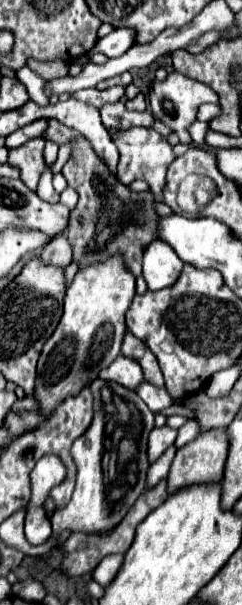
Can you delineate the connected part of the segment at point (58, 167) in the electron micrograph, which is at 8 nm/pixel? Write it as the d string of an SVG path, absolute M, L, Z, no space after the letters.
M69 142L59 148L57 160L52 167L53 175L62 170L63 165L70 157L73 142Z

